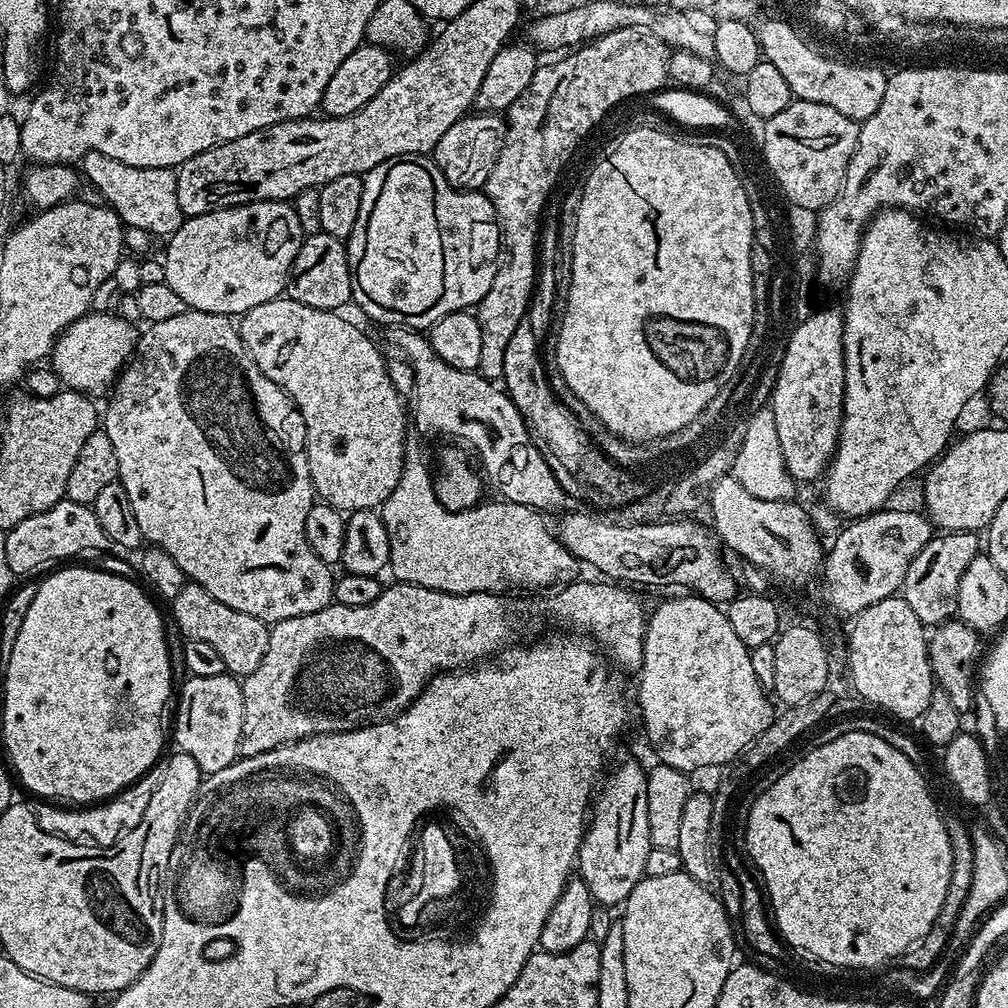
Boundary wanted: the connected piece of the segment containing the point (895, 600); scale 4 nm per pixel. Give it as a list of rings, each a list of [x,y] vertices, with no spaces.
[[[900,594],[866,606],[851,624],[848,672],[852,675],[853,690],[874,707],[885,708],[890,715],[897,716],[892,717],[897,721],[915,722],[918,714],[926,710],[934,687],[926,626]]]

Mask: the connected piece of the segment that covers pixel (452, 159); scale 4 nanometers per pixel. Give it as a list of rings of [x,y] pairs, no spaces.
[[[469,114],[454,122],[454,126],[438,138],[438,146],[430,154],[446,182],[461,190],[483,189],[486,178],[490,178],[490,170],[494,170],[494,162],[498,162],[505,127],[505,117],[500,114]]]

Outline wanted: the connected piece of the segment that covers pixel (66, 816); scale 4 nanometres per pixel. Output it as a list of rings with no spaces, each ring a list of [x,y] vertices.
[[[157,762],[140,779],[103,802],[96,802],[91,806],[57,806],[52,802],[41,803],[44,805],[35,809],[36,821],[38,826],[51,836],[61,836],[64,840],[74,841],[75,844],[92,844],[95,848],[109,848],[130,830],[134,830],[138,822],[142,822],[146,806],[150,806],[154,790],[158,790],[165,775],[166,766],[163,762]]]

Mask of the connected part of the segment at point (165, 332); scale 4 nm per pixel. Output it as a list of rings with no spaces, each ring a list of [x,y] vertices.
[[[186,310],[178,314],[178,318],[166,318],[166,322],[148,324],[145,329],[145,332],[143,329],[139,333],[136,351],[117,376],[107,397],[108,409],[102,412],[102,430],[110,438],[114,454],[118,457],[118,479],[122,486],[126,486],[126,495],[130,497],[138,526],[142,526],[145,541],[166,550],[166,554],[178,562],[185,577],[191,583],[202,586],[202,590],[214,594],[218,602],[226,602],[226,606],[234,606],[234,610],[242,610],[242,614],[254,614],[254,618],[269,626],[286,618],[314,614],[333,603],[336,595],[333,569],[322,562],[322,558],[310,550],[310,542],[306,542],[306,514],[310,514],[310,506],[314,502],[314,489],[308,465],[306,422],[294,401],[284,393],[283,388],[270,382],[270,378],[258,370],[254,358],[250,358],[242,342],[239,327],[229,317],[213,312]]]

